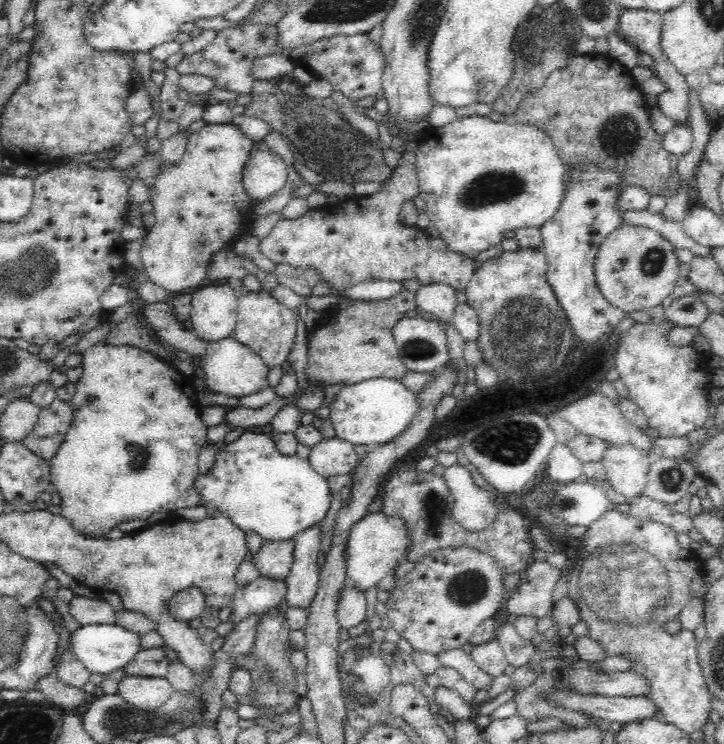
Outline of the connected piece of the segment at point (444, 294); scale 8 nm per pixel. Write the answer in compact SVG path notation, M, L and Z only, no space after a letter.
M444 283L422 285L415 292L417 308L437 316L438 322L451 322L455 311L456 289Z

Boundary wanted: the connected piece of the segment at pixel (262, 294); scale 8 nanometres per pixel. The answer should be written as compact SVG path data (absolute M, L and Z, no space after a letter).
M267 287L256 292L238 294L236 328L231 336L246 345L261 357L266 366L282 366L288 361L296 336L296 315L294 309L282 305L267 291Z

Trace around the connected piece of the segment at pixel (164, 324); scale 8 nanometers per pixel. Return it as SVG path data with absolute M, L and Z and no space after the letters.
M167 301L146 303L144 312L147 322L162 343L175 346L192 357L204 359L207 343L200 340L193 330L184 329Z

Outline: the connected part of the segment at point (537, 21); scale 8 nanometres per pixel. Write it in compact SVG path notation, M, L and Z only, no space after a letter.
M561 4L549 8L537 6L530 15L517 26L514 33L514 71L500 96L492 102L492 110L512 118L513 112L521 103L524 93L540 88L547 76L556 69L567 65L567 58L576 55L576 43L582 38L582 27L573 13Z

